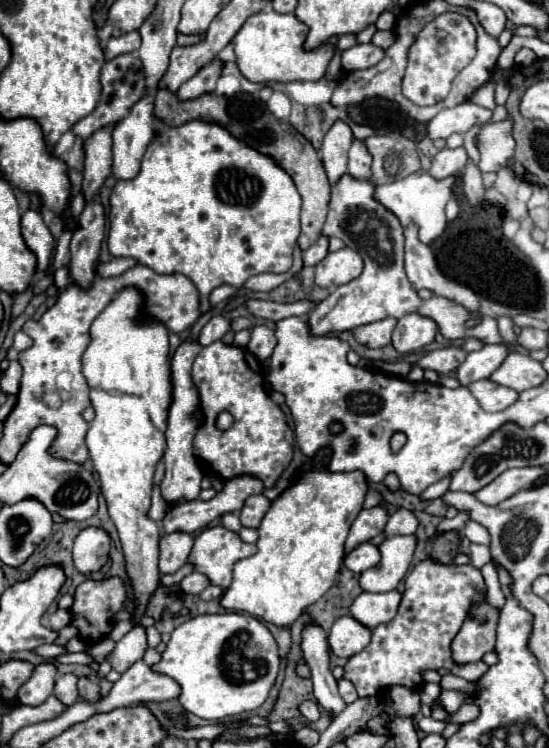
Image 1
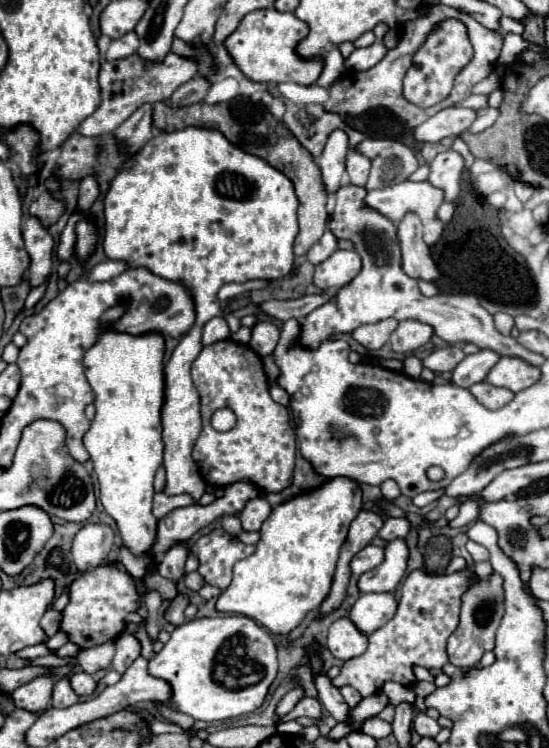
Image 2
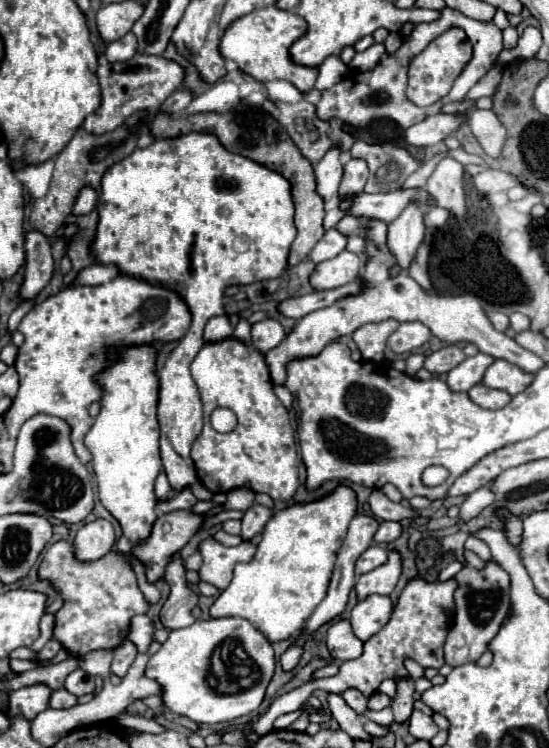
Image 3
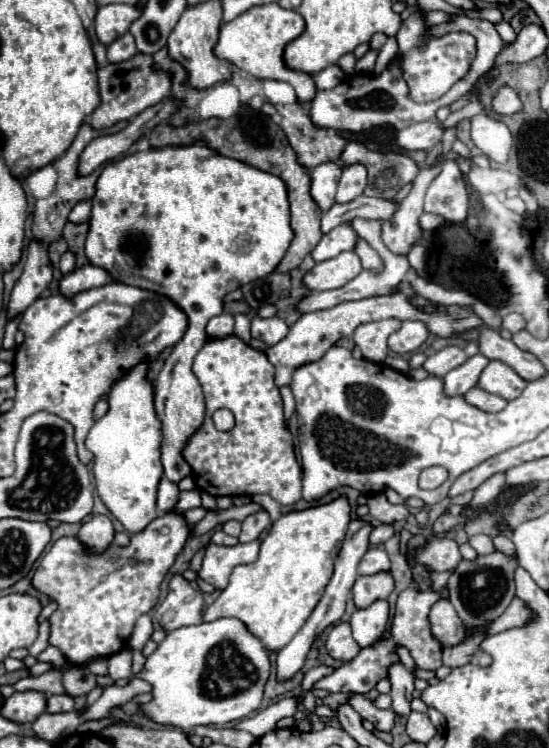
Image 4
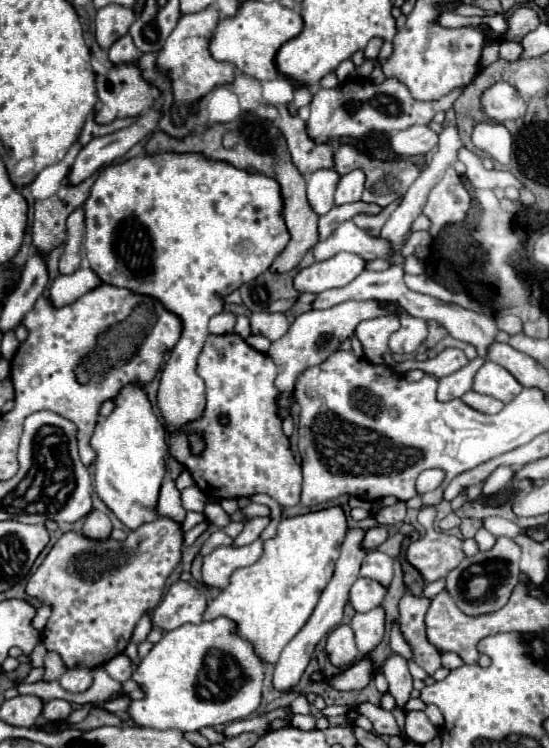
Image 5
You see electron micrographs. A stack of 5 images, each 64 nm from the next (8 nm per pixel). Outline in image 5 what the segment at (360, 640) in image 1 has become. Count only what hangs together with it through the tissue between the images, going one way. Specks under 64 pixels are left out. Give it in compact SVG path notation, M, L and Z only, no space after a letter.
M338 626L338 628L334 628L330 632L328 640L326 640L326 652L328 652L330 662L336 668L354 664L354 660L358 658L358 650L356 650L352 628L350 626Z

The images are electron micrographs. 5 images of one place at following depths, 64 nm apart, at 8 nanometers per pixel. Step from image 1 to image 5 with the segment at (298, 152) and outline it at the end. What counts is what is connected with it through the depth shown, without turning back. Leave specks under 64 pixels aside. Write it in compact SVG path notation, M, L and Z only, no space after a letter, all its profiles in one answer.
M244 114L242 118L230 122L230 124L212 124L204 134L190 134L184 140L172 140L164 132L154 132L152 138L146 144L146 154L162 154L162 152L176 152L176 154L188 154L198 152L208 160L220 160L228 162L240 170L248 170L254 174L262 174L268 178L274 178L280 184L280 194L284 200L282 216L290 234L290 242L286 248L276 256L276 260L270 266L270 272L290 272L296 268L302 260L302 256L316 246L318 242L318 216L310 212L310 204L306 200L306 182L302 174L290 164L290 152L286 148L286 140L280 134L278 128L270 120L260 120L254 114Z

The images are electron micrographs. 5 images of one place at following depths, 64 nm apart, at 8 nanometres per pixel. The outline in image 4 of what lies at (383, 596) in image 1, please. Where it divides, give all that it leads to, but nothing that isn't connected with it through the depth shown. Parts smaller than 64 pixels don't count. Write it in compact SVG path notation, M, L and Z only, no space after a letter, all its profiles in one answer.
M378 600L370 608L364 608L364 610L356 610L350 618L350 626L358 646L368 648L376 644L386 630L386 620L388 620L386 600Z

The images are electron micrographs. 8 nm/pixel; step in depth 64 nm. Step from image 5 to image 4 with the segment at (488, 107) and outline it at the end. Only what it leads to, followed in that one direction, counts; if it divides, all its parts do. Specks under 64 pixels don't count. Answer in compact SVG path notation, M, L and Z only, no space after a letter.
M504 86L504 88L500 88L500 94L492 96L492 112L494 114L512 116L512 114L516 114L520 110L522 110L522 102L520 102L518 94L512 88Z

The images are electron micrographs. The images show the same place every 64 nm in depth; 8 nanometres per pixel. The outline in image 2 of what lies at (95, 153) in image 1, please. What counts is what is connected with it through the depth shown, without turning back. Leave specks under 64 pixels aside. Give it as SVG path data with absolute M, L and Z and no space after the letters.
M88 176L86 180L82 180L80 182L80 196L78 196L78 210L80 212L88 212L90 210L90 206L96 202L96 198L98 198L98 184L96 184L96 180L92 178L92 176Z

